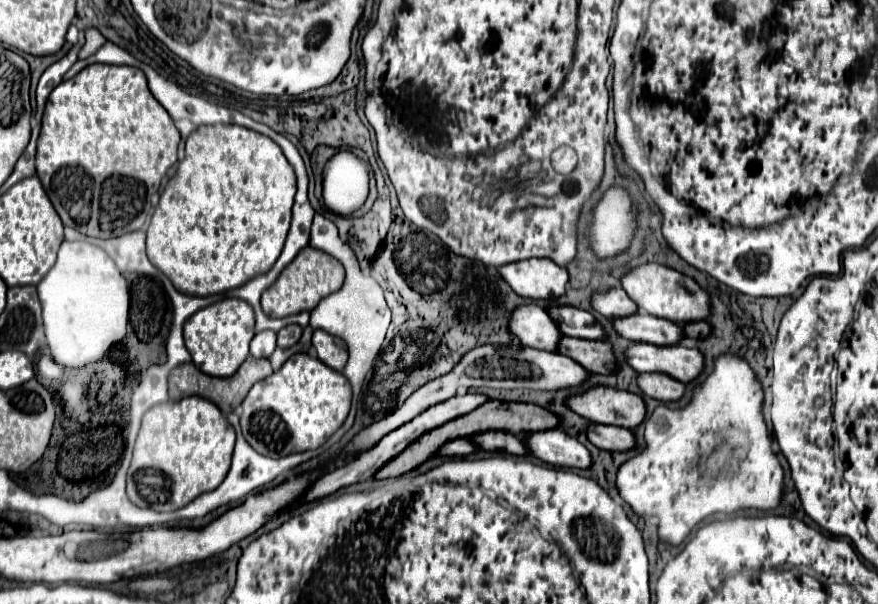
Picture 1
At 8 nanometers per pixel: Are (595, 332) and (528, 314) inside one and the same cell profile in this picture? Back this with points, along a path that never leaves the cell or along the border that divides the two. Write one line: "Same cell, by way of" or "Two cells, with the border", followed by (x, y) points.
Two cells, with the border (546, 309), (551, 319), (556, 321), (564, 336)

